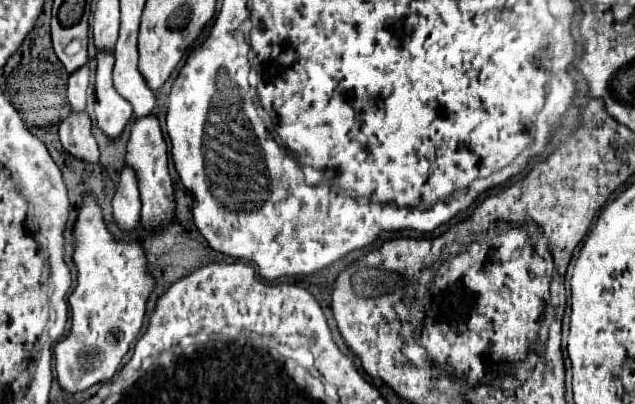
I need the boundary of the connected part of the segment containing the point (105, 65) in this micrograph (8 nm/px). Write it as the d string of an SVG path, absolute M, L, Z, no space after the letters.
M102 51L98 57L96 69L96 125L108 139L118 139L132 117L132 107L122 99L112 85L112 67L114 55Z

